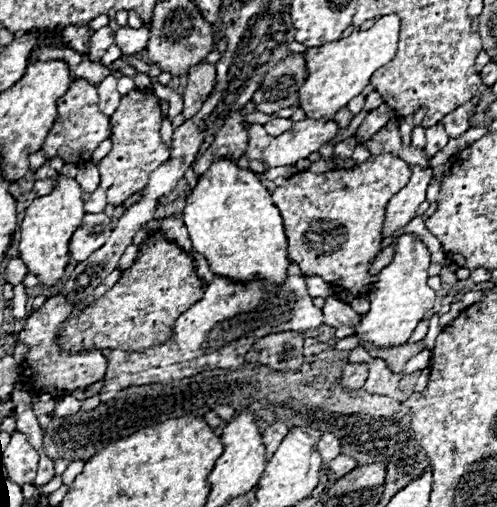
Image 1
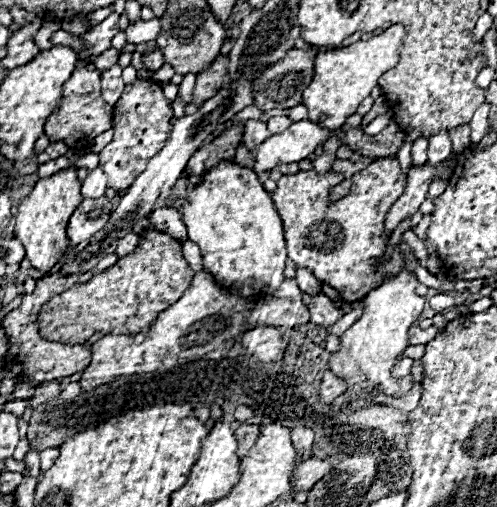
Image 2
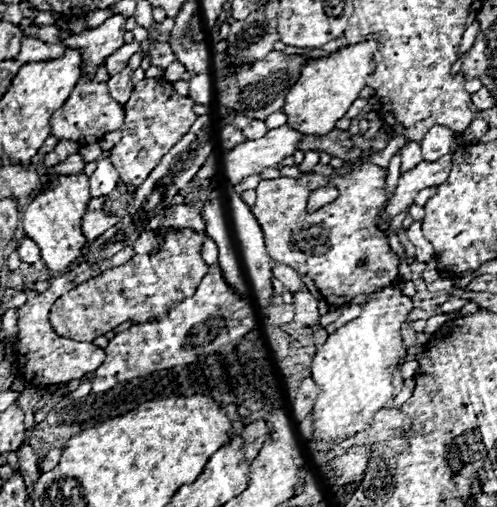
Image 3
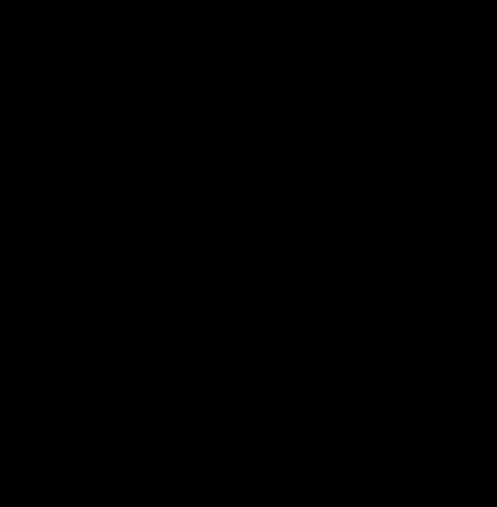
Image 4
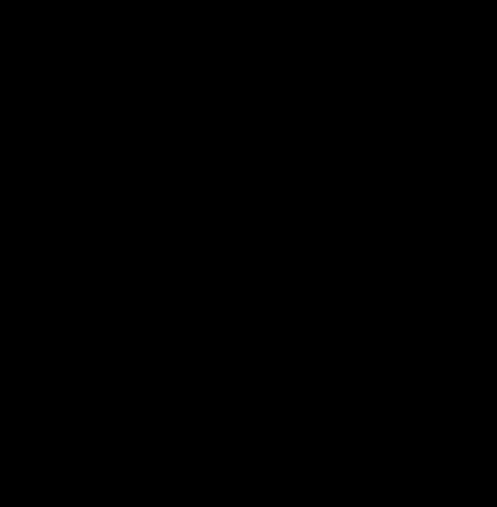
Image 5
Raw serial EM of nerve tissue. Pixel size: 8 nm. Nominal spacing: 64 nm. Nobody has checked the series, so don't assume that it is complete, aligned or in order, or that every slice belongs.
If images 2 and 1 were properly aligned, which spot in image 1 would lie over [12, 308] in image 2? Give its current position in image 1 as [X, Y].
[22, 329]

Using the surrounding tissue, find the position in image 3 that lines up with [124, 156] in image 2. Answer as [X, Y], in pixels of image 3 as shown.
[136, 152]

